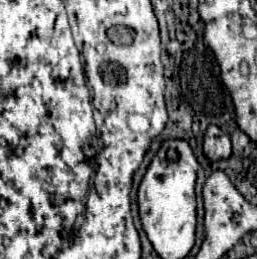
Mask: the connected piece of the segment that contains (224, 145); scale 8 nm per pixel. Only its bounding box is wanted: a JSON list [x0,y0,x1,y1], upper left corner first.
[203,124,231,160]

